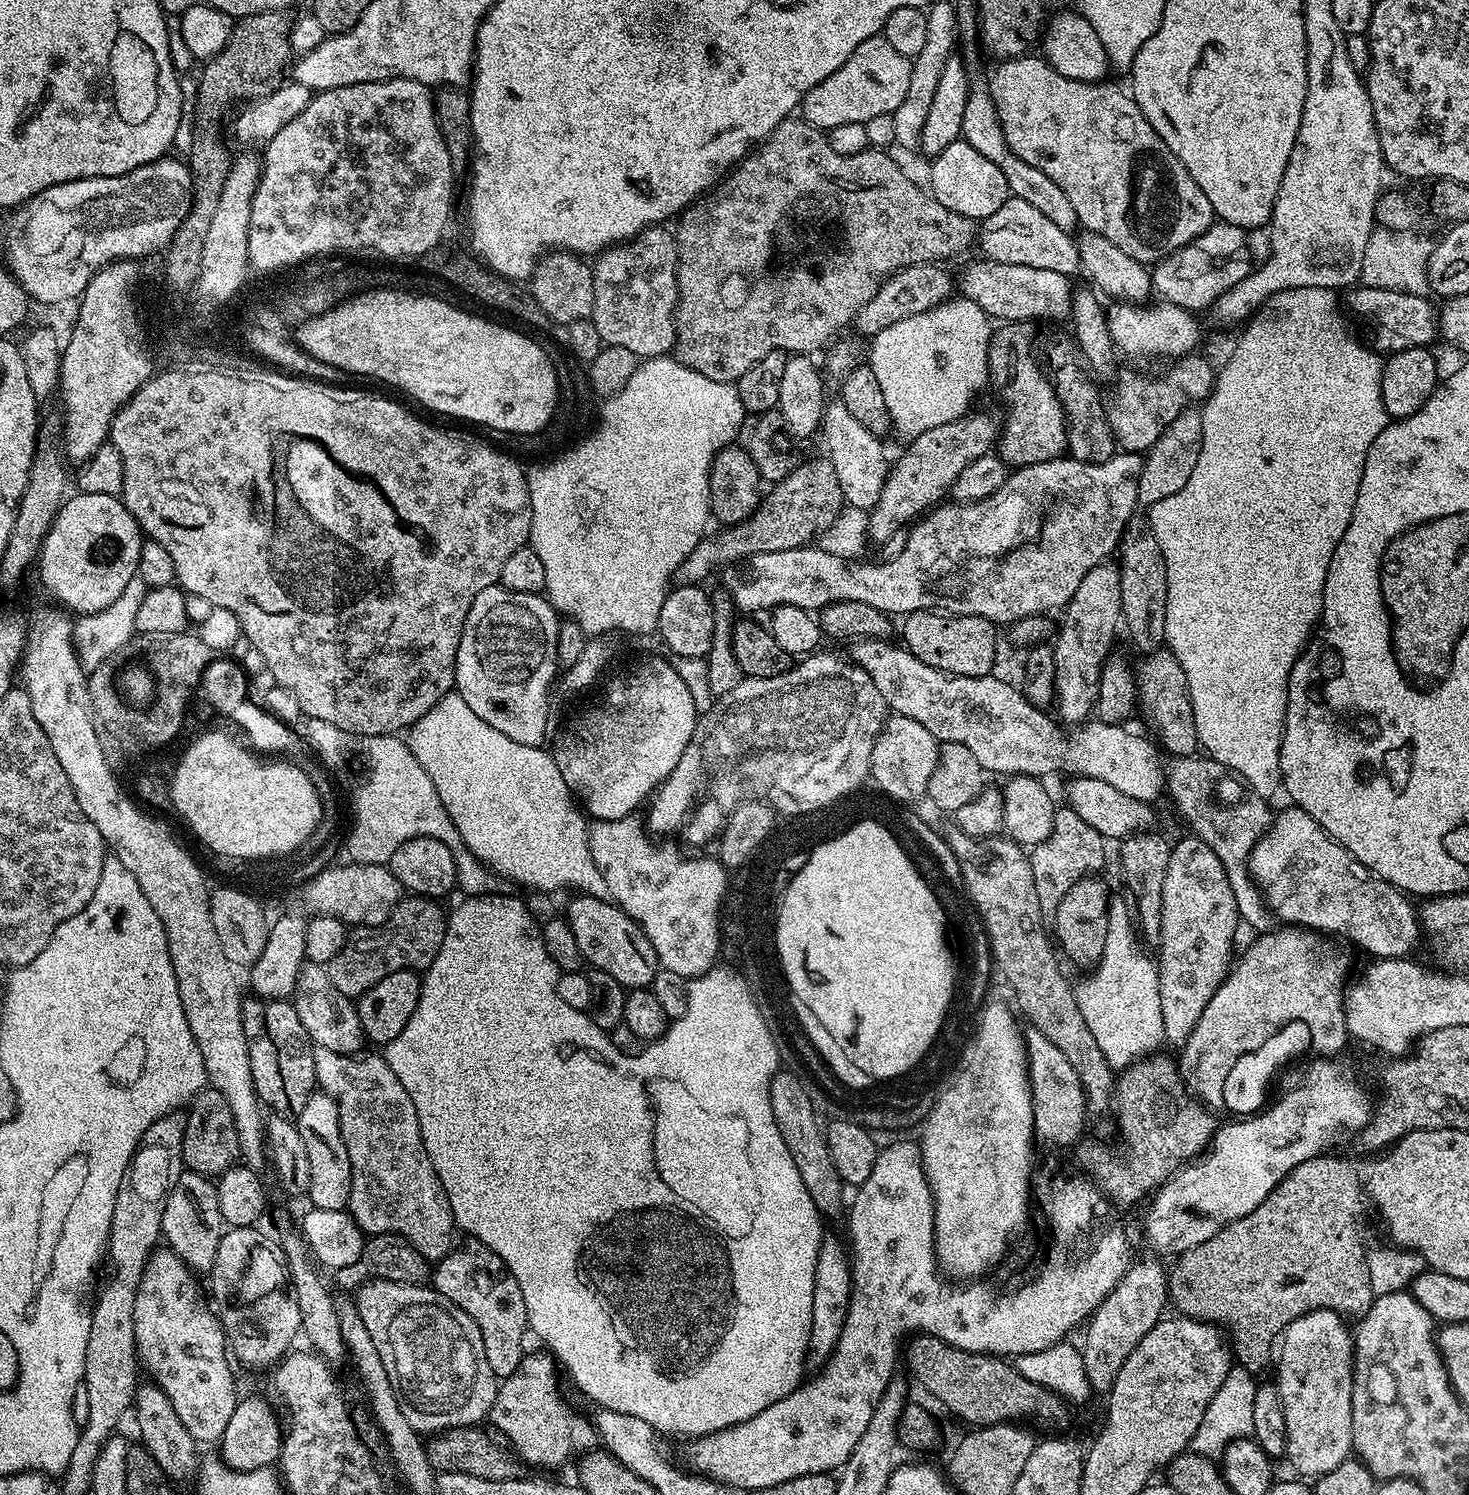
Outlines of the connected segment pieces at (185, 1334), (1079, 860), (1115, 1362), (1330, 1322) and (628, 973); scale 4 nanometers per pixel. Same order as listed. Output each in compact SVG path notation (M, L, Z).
M160 1246L152 1252L147 1263L144 1265L144 1276L140 1279L140 1291L136 1293L136 1301L134 1302L134 1338L136 1339L136 1355L139 1363L149 1372L151 1379L166 1394L166 1398L170 1398L170 1406L174 1406L174 1411L178 1414L178 1418L182 1418L182 1426L186 1426L186 1430L190 1430L190 1434L197 1442L204 1440L212 1440L218 1442L222 1438L222 1434L226 1430L226 1425L230 1423L230 1417L234 1414L234 1406L238 1399L236 1393L236 1380L232 1377L232 1368L228 1365L230 1361L230 1352L226 1347L226 1337L220 1321L216 1318L215 1311L208 1310L204 1312L204 1308L200 1305L200 1288L196 1285L198 1280L197 1273L193 1272L187 1264L182 1262L182 1258L178 1258L178 1254L172 1252L167 1246Z
M1070 806L1057 807L1050 838L1046 838L1046 842L1036 845L1030 852L1034 890L1038 890L1038 906L1045 914L1055 914L1058 902L1062 902L1066 890L1070 890L1074 882L1086 875L1099 873L1105 867L1104 844L1106 838L1098 834L1090 822L1082 822L1082 817L1074 814Z
M1147 1246L1142 1250L1136 1262L1129 1263L1114 1290L1099 1304L1086 1322L1084 1342L1081 1342L1080 1349L1084 1372L1093 1391L1107 1392L1112 1388L1122 1362L1163 1317L1162 1310L1164 1306L1167 1307L1167 1269L1163 1268L1155 1251Z
M1319 1308L1294 1318L1294 1322L1286 1325L1278 1337L1278 1351L1274 1356L1274 1368L1276 1364L1274 1383L1276 1392L1280 1396L1280 1409L1284 1419L1284 1456L1298 1471L1305 1472L1306 1475L1312 1476L1311 1478L1319 1478L1326 1472L1332 1472L1333 1469L1338 1467L1344 1460L1349 1459L1350 1456L1352 1446L1352 1342L1354 1336L1350 1328L1347 1328L1344 1324L1347 1324L1345 1317L1341 1316L1339 1312L1331 1312L1325 1308Z
M583 894L573 897L568 904L566 919L570 930L574 930L574 939L578 941L578 950L582 950L585 961L592 968L610 974L610 978L626 990L651 986L658 971L656 951L636 921L616 907L611 899L600 900Z

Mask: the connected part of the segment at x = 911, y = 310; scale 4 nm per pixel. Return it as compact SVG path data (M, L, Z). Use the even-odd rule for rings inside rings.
M939 263L915 264L914 266L906 266L900 268L885 280L884 285L870 298L870 302L866 302L866 306L862 306L862 310L856 313L854 328L857 328L865 338L876 336L882 330L886 330L886 326L894 326L894 322L902 322L902 318L914 318L914 314L922 314L926 310L930 310L934 306L943 304L949 299L954 292L954 280L948 277L947 267L941 266Z

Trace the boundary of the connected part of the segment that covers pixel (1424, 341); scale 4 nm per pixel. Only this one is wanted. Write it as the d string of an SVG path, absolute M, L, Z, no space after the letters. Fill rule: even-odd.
M1365 286L1353 287L1347 296L1347 311L1352 311L1368 327L1367 339L1371 347L1381 354L1401 352L1407 348L1428 348L1431 340L1437 339L1438 312L1435 307L1432 309L1428 298Z

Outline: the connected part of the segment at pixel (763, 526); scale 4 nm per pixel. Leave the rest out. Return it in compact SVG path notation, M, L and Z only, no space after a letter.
M827 462L821 464L808 464L798 466L789 476L775 481L772 493L765 495L755 512L748 519L743 520L740 524L733 524L725 527L724 532L720 532L717 536L709 535L707 538L700 540L698 546L694 546L694 550L690 550L687 558L680 563L676 575L674 577L677 585L694 584L703 585L704 579L711 574L712 571L719 569L721 566L732 565L739 561L744 561L750 556L762 554L766 551L782 551L791 548L803 548L809 542L815 541L820 533L826 531L828 527L834 523L840 516L840 511L844 508L844 495L842 494L842 486L838 484L838 474L834 470L834 466Z

